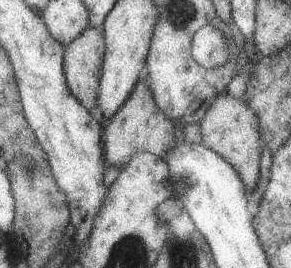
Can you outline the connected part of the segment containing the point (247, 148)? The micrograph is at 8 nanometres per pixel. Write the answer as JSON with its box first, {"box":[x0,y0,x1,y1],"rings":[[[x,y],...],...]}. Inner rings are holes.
{"box":[199,93,262,192],"rings":[[[223,93],[211,101],[199,126],[199,141],[223,157],[237,171],[245,191],[252,192],[259,179],[259,155],[262,144],[259,135],[259,121],[253,109],[243,99],[235,99],[228,93]]]}

